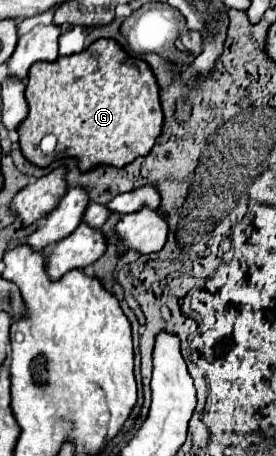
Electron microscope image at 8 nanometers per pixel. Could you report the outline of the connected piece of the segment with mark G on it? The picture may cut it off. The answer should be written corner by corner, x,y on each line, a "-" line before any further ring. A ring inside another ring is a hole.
102,38
102,40
92,42
86,50
82,50
82,52
78,52
78,54
60,56
60,58
54,60
54,62
38,62
38,64
32,66
32,70
30,70
30,74
28,74
28,84
26,84
28,118
16,128
16,132
18,132
18,144
20,144
20,150
22,150
22,156
24,156
30,164
40,166
40,168
48,166
48,164
50,164
52,160
56,160
56,158
74,158
80,172
88,172
88,170
96,168
98,164
122,168
122,166
134,162
136,158
148,154
148,150
152,150
156,138
160,136
160,130
162,130
162,106
160,106
160,100
158,100
158,92
160,92
160,88
158,88
158,84
156,84
156,80
154,80
154,74
152,74
152,70
148,68
148,64
142,62
142,60
138,60
138,58
128,56
114,40
104,40
104,38
-
46,134
54,134
56,140
58,140
56,150
54,150
54,154
50,154
50,156
46,156
46,154
40,150
40,140
42,140

